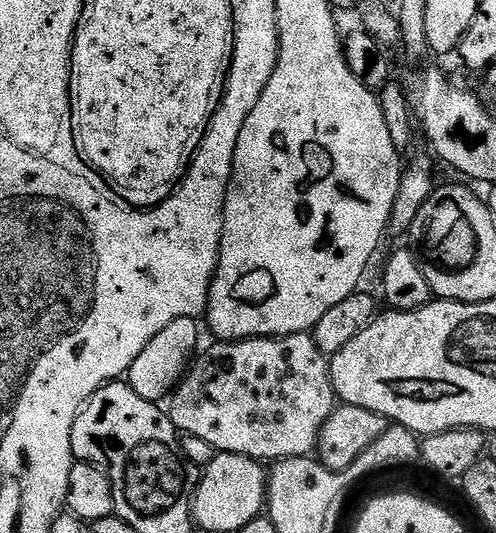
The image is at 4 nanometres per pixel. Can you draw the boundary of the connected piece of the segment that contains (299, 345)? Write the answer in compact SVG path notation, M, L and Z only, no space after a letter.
M298 332L292 336L252 336L249 340L228 340L215 342L212 345L212 348L205 349L206 347L204 347L194 357L193 363L188 367L183 379L179 381L178 388L170 397L169 415L180 433L202 438L204 442L209 442L209 446L215 448L216 453L241 454L260 462L292 460L295 456L310 457L316 451L323 423L330 418L337 407L337 397L331 385L331 366L328 357L324 356L323 351L317 346L314 335Z

